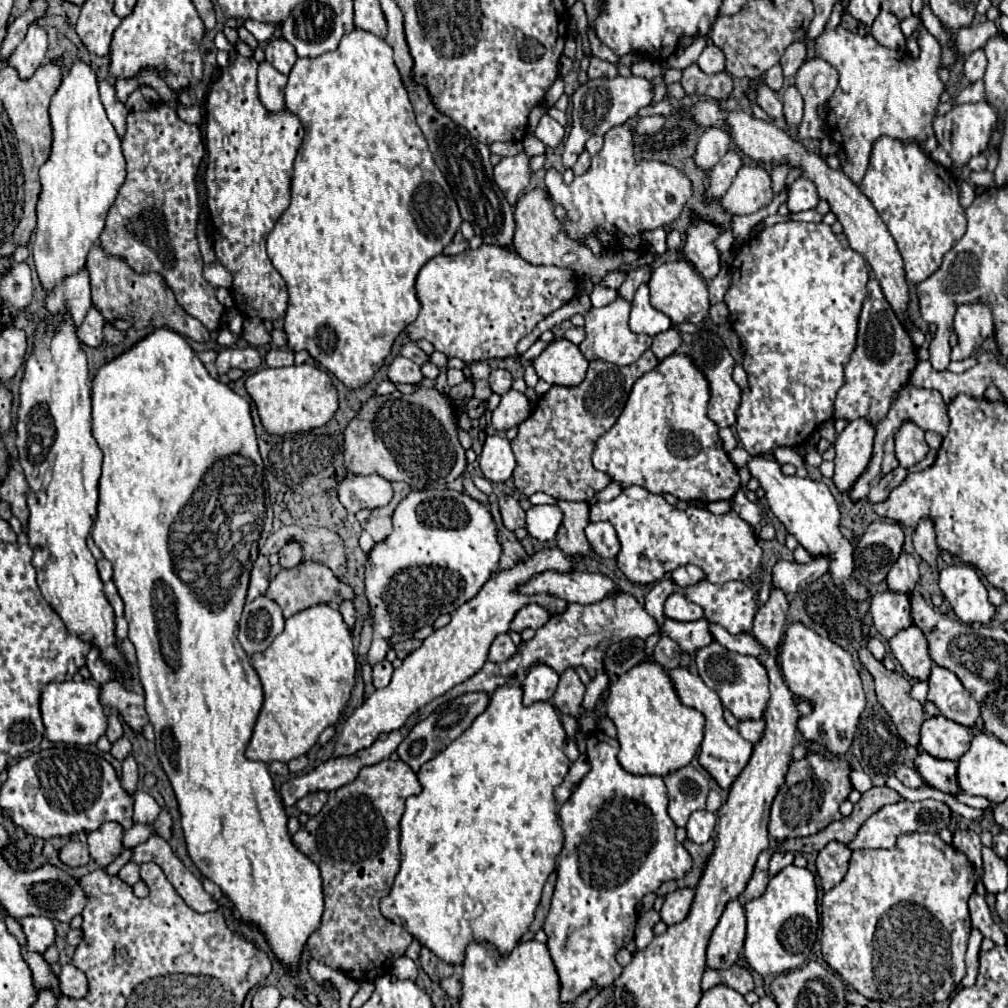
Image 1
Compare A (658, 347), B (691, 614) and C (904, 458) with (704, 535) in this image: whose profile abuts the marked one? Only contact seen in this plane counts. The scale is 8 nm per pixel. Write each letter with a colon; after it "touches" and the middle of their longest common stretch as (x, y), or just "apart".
A: apart
B: apart
C: apart

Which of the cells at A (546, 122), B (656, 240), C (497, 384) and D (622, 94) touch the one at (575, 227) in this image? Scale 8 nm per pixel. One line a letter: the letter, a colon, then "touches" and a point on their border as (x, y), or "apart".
A: apart
B: touches (646, 230)
C: apart
D: touches (615, 127)

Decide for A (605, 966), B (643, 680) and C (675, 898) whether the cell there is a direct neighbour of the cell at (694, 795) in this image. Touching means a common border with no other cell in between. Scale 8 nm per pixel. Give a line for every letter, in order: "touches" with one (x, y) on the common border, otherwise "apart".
A: touches (668, 803)
B: touches (676, 769)
C: apart

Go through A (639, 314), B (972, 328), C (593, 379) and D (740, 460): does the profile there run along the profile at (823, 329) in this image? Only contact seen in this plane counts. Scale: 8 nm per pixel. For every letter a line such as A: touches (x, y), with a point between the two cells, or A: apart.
A: apart
B: apart
C: apart
D: touches (746, 450)

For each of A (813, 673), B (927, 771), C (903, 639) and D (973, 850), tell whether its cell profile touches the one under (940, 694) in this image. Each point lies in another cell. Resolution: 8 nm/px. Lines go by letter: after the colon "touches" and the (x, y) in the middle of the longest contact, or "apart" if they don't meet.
A: apart
B: apart
C: touches (930, 672)
D: apart

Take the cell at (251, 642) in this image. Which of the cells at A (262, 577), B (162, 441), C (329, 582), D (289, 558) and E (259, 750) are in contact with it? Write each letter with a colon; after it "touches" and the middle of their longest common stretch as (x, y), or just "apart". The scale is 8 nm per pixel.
A: touches (255, 597)
B: touches (237, 632)
C: touches (276, 603)
D: apart
E: touches (272, 640)

